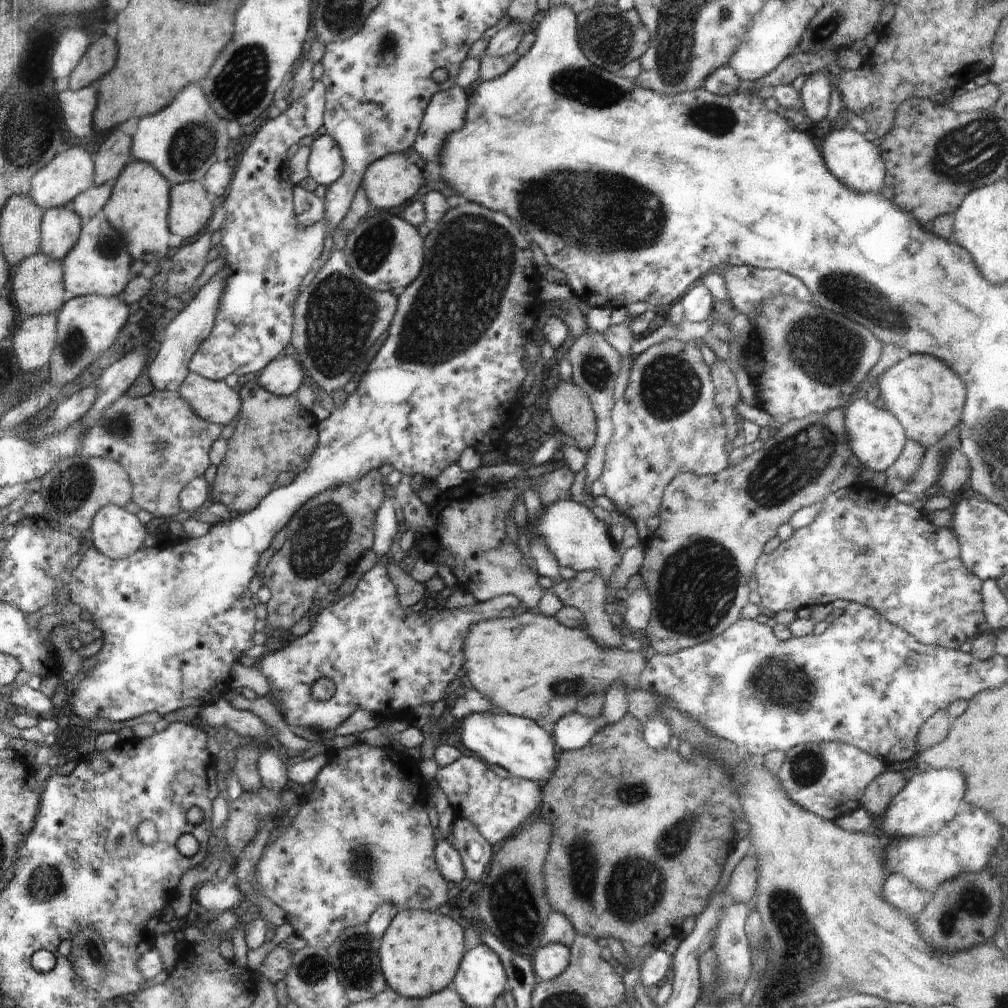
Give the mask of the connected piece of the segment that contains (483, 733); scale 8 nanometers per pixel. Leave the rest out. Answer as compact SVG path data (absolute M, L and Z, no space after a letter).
M498 711L493 714L472 713L462 719L461 741L483 762L502 766L512 777L538 783L550 778L555 771L558 755L554 752L552 737L537 722Z

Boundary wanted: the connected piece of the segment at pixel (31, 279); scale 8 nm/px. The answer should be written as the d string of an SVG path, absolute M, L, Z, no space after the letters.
M37 252L24 259L12 277L14 303L20 309L22 317L34 315L56 314L64 306L64 285L62 282L63 261L56 260L46 253Z

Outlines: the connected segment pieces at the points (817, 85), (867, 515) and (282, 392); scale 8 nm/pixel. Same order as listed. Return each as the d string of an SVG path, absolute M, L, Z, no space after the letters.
M828 72L811 74L799 90L805 108L804 114L812 120L812 124L822 120L826 121L830 94L832 94L832 84L827 75Z
M852 484L832 492L823 501L821 509L814 521L806 528L796 530L792 537L782 541L777 550L772 554L762 553L755 566L754 578L758 581L757 592L760 595L760 606L768 609L772 614L780 610L798 610L800 607L813 607L814 605L827 605L839 598L848 600L852 605L864 605L879 612L888 622L900 627L903 631L911 634L918 642L925 645L934 645L944 648L959 649L968 638L974 639L979 634L990 631L983 611L983 600L980 594L981 581L973 572L970 572L962 562L960 543L951 526L939 527L929 521L926 514L918 504L907 504L896 501L893 496L882 494L880 503L880 492L878 490L862 490L862 486Z
M291 353L281 356L280 360L267 364L258 382L276 396L289 397L302 384L300 364L296 364Z

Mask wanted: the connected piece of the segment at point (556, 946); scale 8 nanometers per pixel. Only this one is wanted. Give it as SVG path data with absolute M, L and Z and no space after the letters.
M546 943L536 950L532 965L538 980L555 979L569 963L571 950L562 943Z

